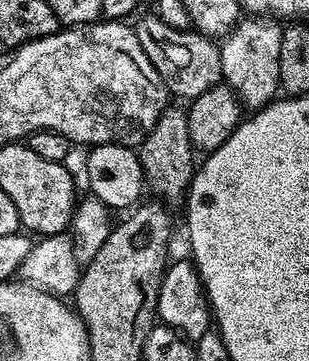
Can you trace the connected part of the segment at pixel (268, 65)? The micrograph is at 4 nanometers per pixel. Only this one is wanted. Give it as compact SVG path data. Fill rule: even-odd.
M245 17L220 40L221 78L237 94L240 106L250 111L260 111L274 102L279 81L279 49L281 48L280 22L269 17Z

